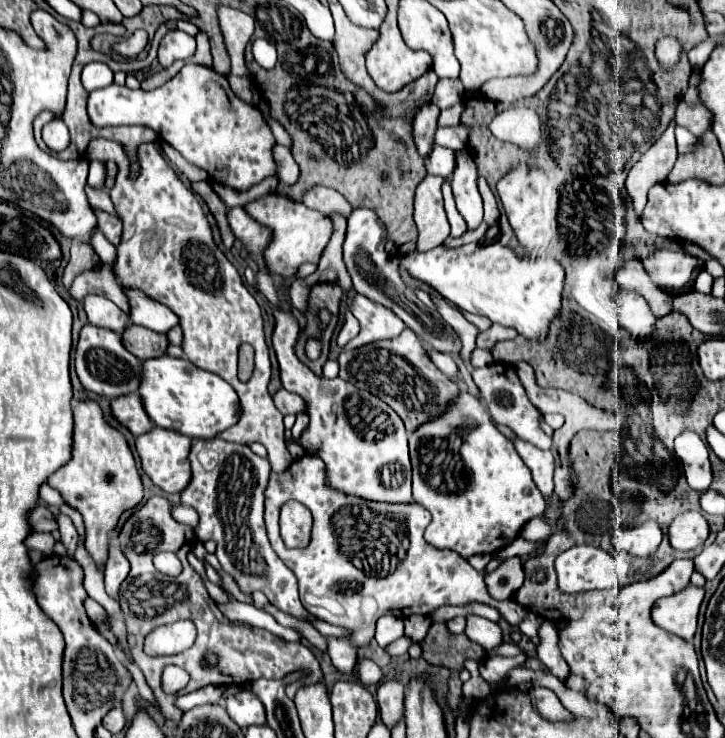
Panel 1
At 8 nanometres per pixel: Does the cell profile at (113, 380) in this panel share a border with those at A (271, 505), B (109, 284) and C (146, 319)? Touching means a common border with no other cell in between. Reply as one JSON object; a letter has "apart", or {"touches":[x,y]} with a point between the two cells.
{"A":"apart","B":"apart","C":"apart"}

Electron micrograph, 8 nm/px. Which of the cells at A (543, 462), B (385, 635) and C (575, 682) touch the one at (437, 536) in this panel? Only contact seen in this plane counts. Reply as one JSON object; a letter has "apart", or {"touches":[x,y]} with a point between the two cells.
{"A":{"touches":[529,471]},"B":"apart","C":"apart"}

